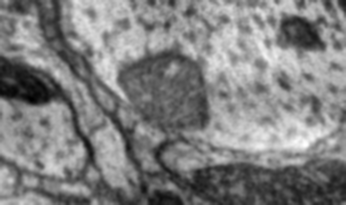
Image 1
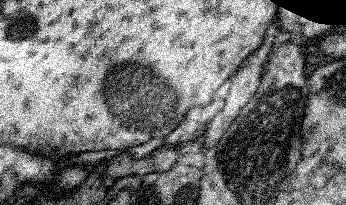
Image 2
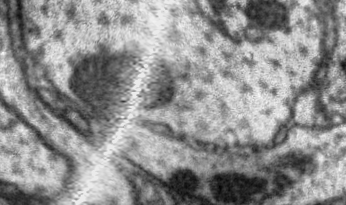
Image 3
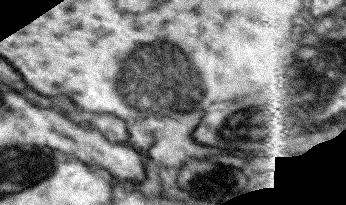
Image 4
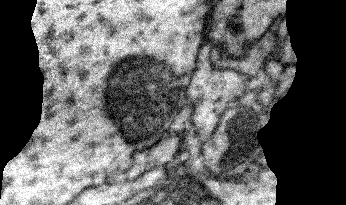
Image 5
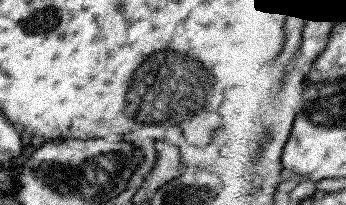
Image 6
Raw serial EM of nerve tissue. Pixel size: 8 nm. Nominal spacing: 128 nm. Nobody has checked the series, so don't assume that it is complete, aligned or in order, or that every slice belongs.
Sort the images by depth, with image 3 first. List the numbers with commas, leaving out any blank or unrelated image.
3, 1, 4, 6, 5, 2

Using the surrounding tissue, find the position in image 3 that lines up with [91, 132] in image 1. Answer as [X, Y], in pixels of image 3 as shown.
[53, 144]

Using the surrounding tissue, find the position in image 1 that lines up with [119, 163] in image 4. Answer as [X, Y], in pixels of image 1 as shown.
[101, 139]

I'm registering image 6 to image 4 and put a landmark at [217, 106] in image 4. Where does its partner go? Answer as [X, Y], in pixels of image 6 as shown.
[130, 129]

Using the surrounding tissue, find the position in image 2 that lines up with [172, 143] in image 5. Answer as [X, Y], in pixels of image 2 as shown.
[184, 138]

